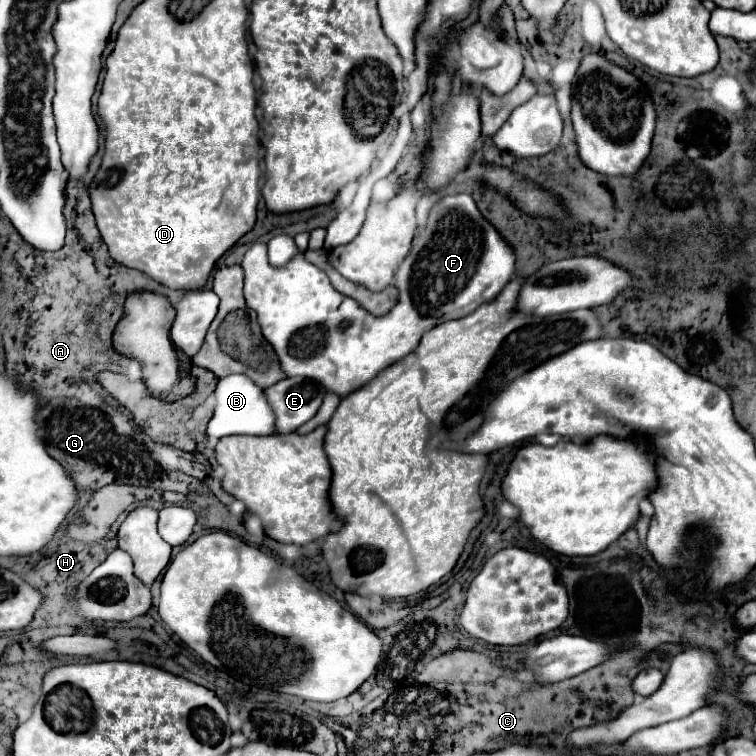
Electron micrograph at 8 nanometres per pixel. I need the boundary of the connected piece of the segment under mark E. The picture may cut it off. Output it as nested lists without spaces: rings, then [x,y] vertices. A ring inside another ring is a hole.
[[[286,378],[264,390],[276,416],[276,434],[290,434],[308,422],[324,398],[322,386],[306,378]]]

